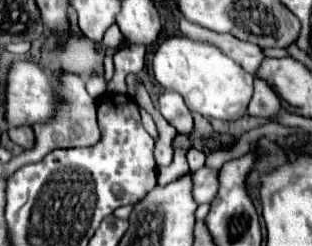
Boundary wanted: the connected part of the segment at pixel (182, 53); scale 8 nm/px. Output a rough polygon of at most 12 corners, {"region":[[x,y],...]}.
{"region":[[183,34],[155,50],[153,74],[191,112],[247,114],[253,76]]}

